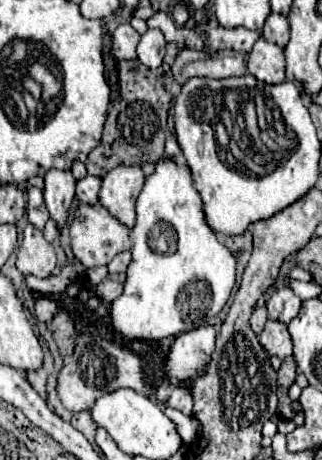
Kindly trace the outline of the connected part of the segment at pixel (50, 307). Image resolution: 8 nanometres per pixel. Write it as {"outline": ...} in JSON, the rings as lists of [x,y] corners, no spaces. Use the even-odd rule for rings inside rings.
{"outline":[[[47,296],[40,297],[35,304],[35,317],[41,323],[49,323],[57,313],[57,305]]]}

